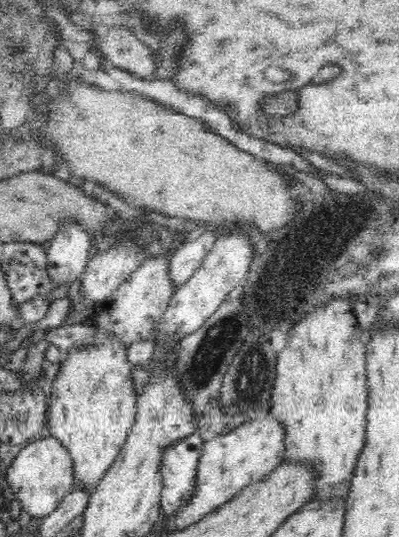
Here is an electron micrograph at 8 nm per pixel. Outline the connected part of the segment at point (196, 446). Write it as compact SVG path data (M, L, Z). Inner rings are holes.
M196 433L172 447L165 456L161 509L168 517L174 519L196 497L199 464L205 451L204 443L205 441Z

